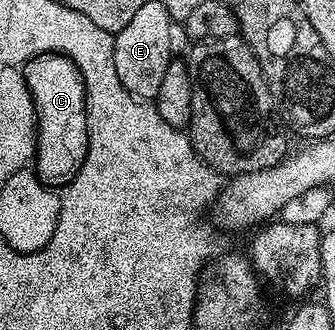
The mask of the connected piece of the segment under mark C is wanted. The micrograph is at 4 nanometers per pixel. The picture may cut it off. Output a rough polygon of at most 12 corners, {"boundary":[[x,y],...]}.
{"boundary":[[59,52],[21,72],[38,117],[36,173],[65,188],[86,160],[86,86]]}

